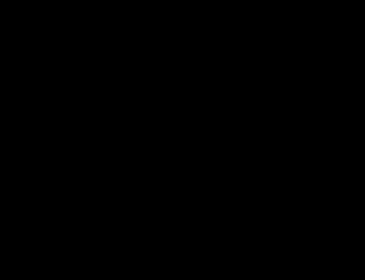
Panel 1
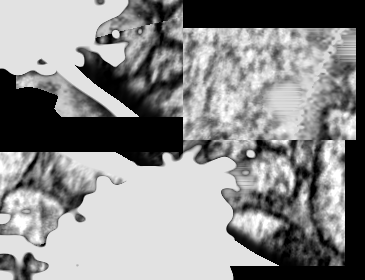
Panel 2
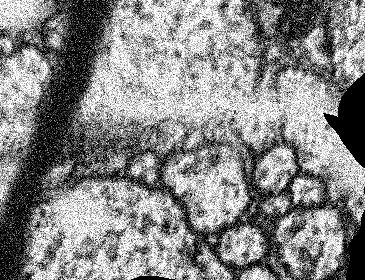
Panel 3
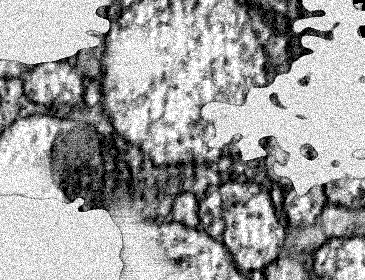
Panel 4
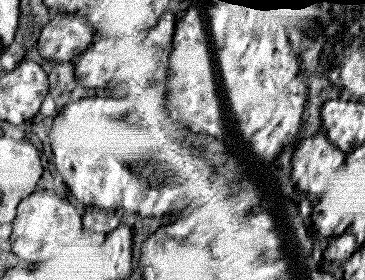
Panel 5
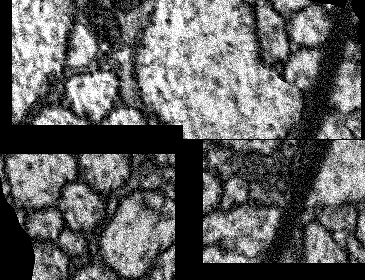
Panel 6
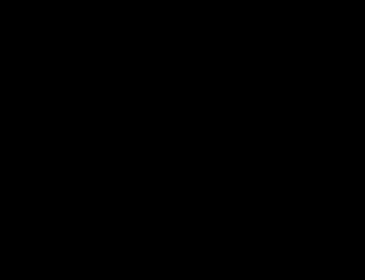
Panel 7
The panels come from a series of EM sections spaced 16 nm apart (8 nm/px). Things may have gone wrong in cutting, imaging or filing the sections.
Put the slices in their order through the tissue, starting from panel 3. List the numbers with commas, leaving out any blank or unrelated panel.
3, 6, 5, 2, 4

